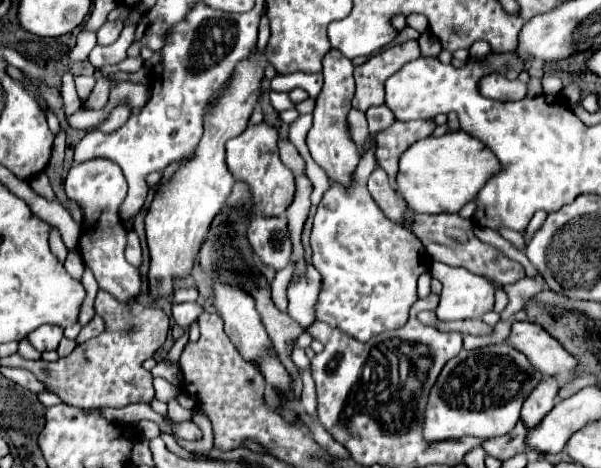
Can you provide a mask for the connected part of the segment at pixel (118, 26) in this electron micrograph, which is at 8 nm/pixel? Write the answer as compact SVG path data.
M107 21L107 23L99 29L99 33L97 33L97 43L99 43L99 45L111 45L111 43L119 37L121 29L123 29L123 23L121 23L121 21L115 21L115 23Z

